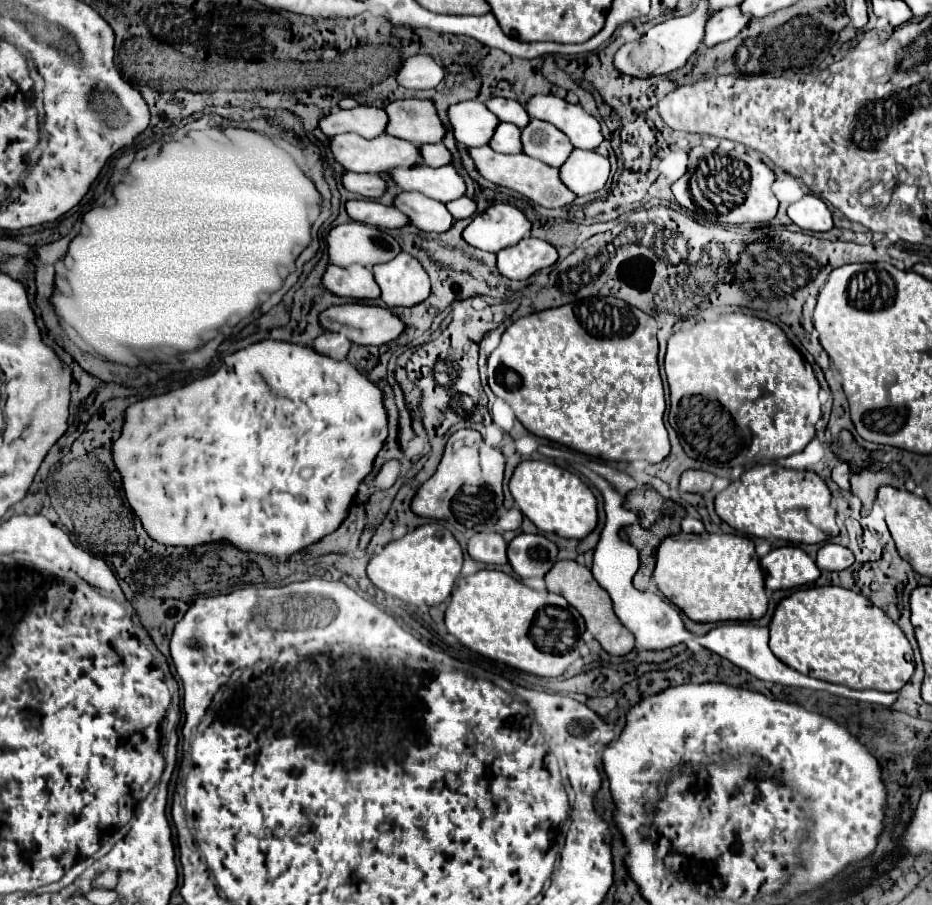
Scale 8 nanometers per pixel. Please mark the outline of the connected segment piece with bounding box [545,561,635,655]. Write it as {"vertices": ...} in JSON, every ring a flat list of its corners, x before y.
{"vertices":[[557,561,551,567,551,571,547,571,545,583,547,583,547,591,563,595,583,615,587,631,601,643,601,647,607,653,611,653,611,655,625,655,625,653,629,653,633,649,633,645,635,645,633,633,621,625,617,615,613,613,611,599,609,599,607,591,601,589,599,583,595,583,591,571,585,565,579,565,577,561]]}

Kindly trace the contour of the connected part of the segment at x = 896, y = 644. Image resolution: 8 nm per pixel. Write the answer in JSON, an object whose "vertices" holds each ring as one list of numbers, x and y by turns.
{"vertices":[[835,587,801,589,785,597,769,623,771,651,803,675,851,689,899,691,913,675,913,649,903,631,867,597]]}

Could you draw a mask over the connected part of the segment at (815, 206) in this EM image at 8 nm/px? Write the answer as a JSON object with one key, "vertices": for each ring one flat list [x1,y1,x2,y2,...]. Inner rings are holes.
{"vertices":[[807,193,801,201,787,209,791,221,807,231,829,231,833,229,833,215,823,199]]}

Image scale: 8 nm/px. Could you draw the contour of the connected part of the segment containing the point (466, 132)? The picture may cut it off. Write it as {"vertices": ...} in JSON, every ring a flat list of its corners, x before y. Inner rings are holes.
{"vertices":[[477,101,455,103,447,109,449,125,457,143,465,147,481,147,487,145,499,121,495,115]]}

